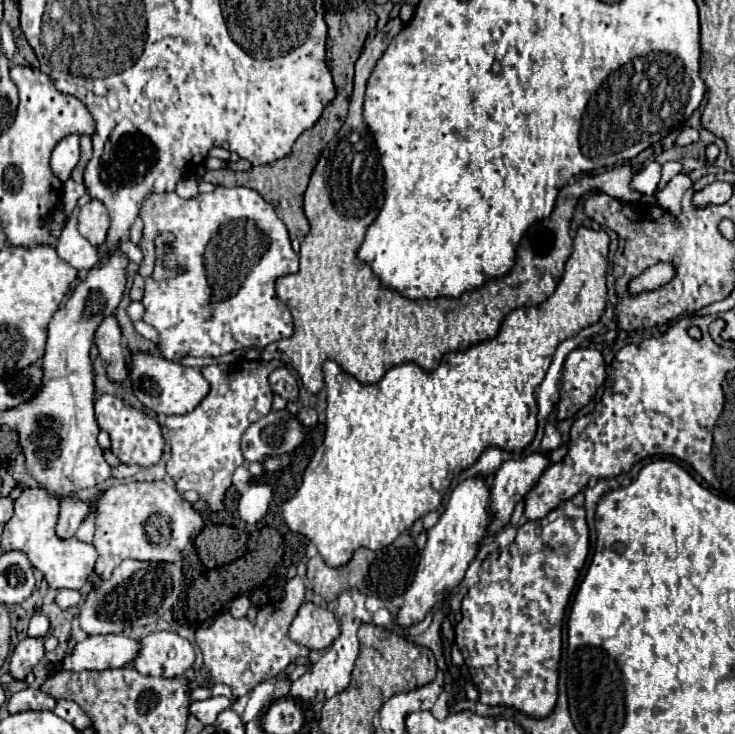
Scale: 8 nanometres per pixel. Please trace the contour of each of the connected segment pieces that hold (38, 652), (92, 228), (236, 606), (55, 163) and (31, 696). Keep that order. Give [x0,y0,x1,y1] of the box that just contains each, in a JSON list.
[[9,637,45,679],[79,199,109,247],[229,595,249,617],[51,135,79,181],[7,687,57,714]]

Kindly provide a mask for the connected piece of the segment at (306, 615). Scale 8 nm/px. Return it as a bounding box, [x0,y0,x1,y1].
[289,603,339,649]

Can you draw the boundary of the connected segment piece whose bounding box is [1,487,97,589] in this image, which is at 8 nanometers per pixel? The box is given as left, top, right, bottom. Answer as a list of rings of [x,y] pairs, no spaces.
[[[27,487],[19,499],[15,499],[15,515],[3,525],[3,537],[1,537],[1,549],[23,551],[35,569],[39,569],[49,587],[53,589],[81,589],[93,573],[97,551],[91,543],[81,543],[79,539],[59,539],[55,535],[55,525],[59,517],[59,501],[47,495],[41,487]]]

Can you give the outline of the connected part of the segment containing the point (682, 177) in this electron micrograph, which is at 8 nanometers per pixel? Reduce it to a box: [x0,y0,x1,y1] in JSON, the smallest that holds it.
[657,173,693,215]

